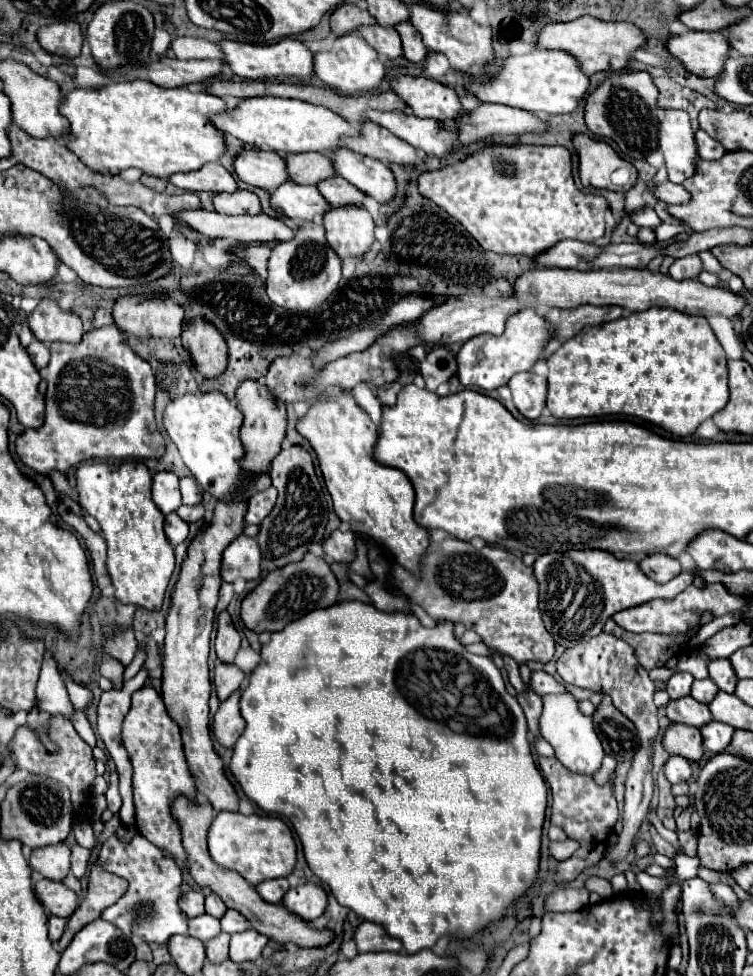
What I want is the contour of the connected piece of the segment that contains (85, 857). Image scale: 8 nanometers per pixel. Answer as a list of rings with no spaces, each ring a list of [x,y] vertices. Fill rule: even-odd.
[[[73,845],[71,851],[73,851],[73,857],[71,857],[71,859],[73,859],[73,861],[71,861],[71,871],[73,871],[75,877],[81,879],[81,877],[85,875],[85,871],[87,871],[91,851],[85,849],[85,847],[81,847],[81,845]]]

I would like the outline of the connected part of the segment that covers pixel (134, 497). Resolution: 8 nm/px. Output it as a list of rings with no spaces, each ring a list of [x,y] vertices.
[[[87,462],[79,466],[75,475],[77,475],[77,493],[79,493],[81,507],[97,519],[101,527],[101,535],[107,541],[107,563],[105,565],[111,577],[111,585],[115,589],[115,597],[121,603],[133,603],[149,611],[159,611],[163,605],[165,589],[175,569],[175,555],[163,531],[163,513],[157,509],[157,505],[151,499],[149,469],[145,467],[145,463],[123,463],[117,471],[112,471],[106,463]]]

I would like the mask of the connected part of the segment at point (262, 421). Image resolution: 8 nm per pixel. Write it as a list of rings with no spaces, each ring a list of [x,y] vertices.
[[[259,381],[241,383],[235,401],[239,411],[243,411],[241,441],[243,447],[247,449],[247,457],[243,457],[243,469],[247,469],[247,473],[265,473],[271,469],[271,461],[281,451],[281,441],[285,439],[285,427],[287,427],[285,403],[277,403],[271,397],[271,393],[267,393],[267,387]]]

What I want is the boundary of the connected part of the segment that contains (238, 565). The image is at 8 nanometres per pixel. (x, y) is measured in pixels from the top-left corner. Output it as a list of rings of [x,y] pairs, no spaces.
[[[239,535],[225,551],[221,561],[223,581],[233,583],[235,579],[259,579],[261,575],[261,553],[257,541],[247,535]]]

